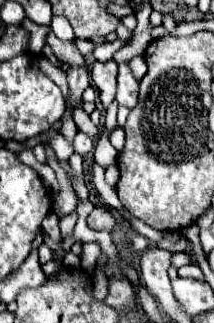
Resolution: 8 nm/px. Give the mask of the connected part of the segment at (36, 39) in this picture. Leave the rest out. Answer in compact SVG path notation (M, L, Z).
M24 21L22 27L30 33L30 41L28 41L28 51L34 53L34 55L40 55L42 53L42 47L46 45L46 35L48 35L48 27L42 27L42 25L36 25L32 21Z

